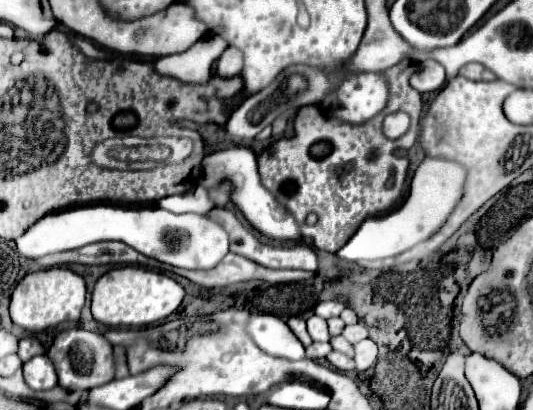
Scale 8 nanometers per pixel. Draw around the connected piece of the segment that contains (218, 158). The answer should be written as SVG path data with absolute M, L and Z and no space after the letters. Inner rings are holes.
M232 146L232 148L224 148L218 152L208 154L202 160L202 184L206 188L216 186L220 180L230 180L234 184L234 192L232 192L232 202L242 210L242 214L246 216L246 220L264 236L274 238L274 240L300 240L300 230L296 220L276 202L276 198L260 184L260 176L258 176L258 162L256 162L256 154L246 148L246 146Z

